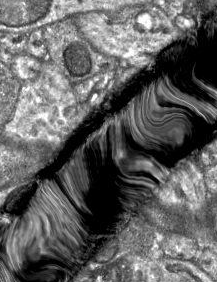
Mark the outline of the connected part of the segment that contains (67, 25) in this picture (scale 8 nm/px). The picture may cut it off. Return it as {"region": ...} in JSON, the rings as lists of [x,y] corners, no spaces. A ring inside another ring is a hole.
{"region":[[[74,17],[49,24],[43,29],[48,51],[47,58],[62,71],[72,84],[86,80],[101,72],[117,71],[122,65],[116,58],[95,50],[79,31]]]}

